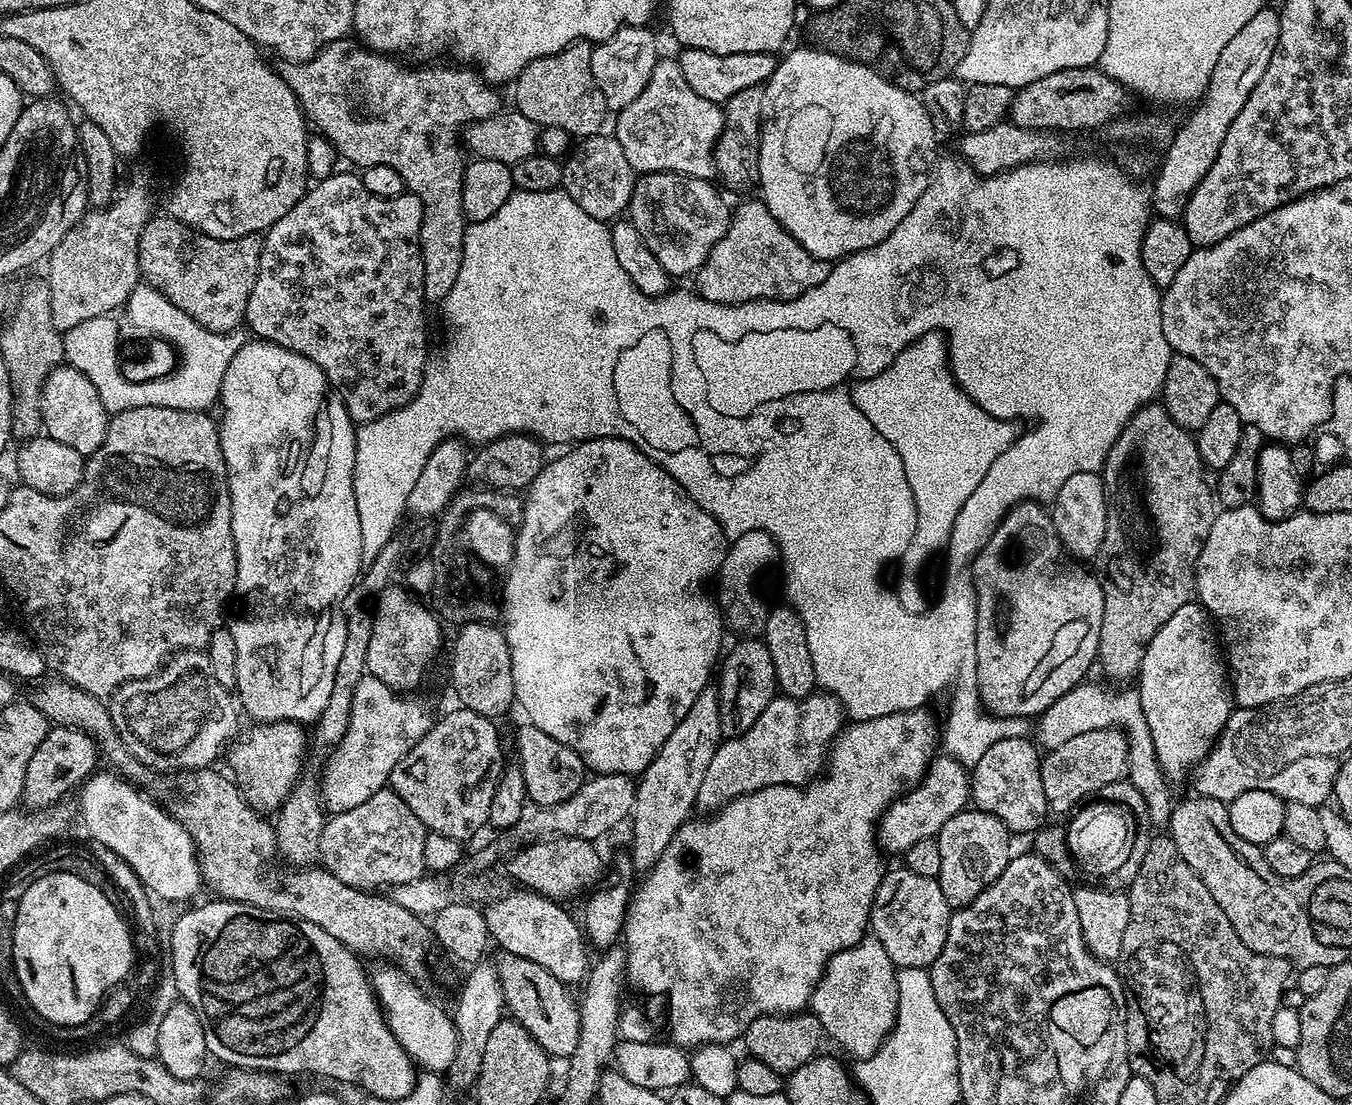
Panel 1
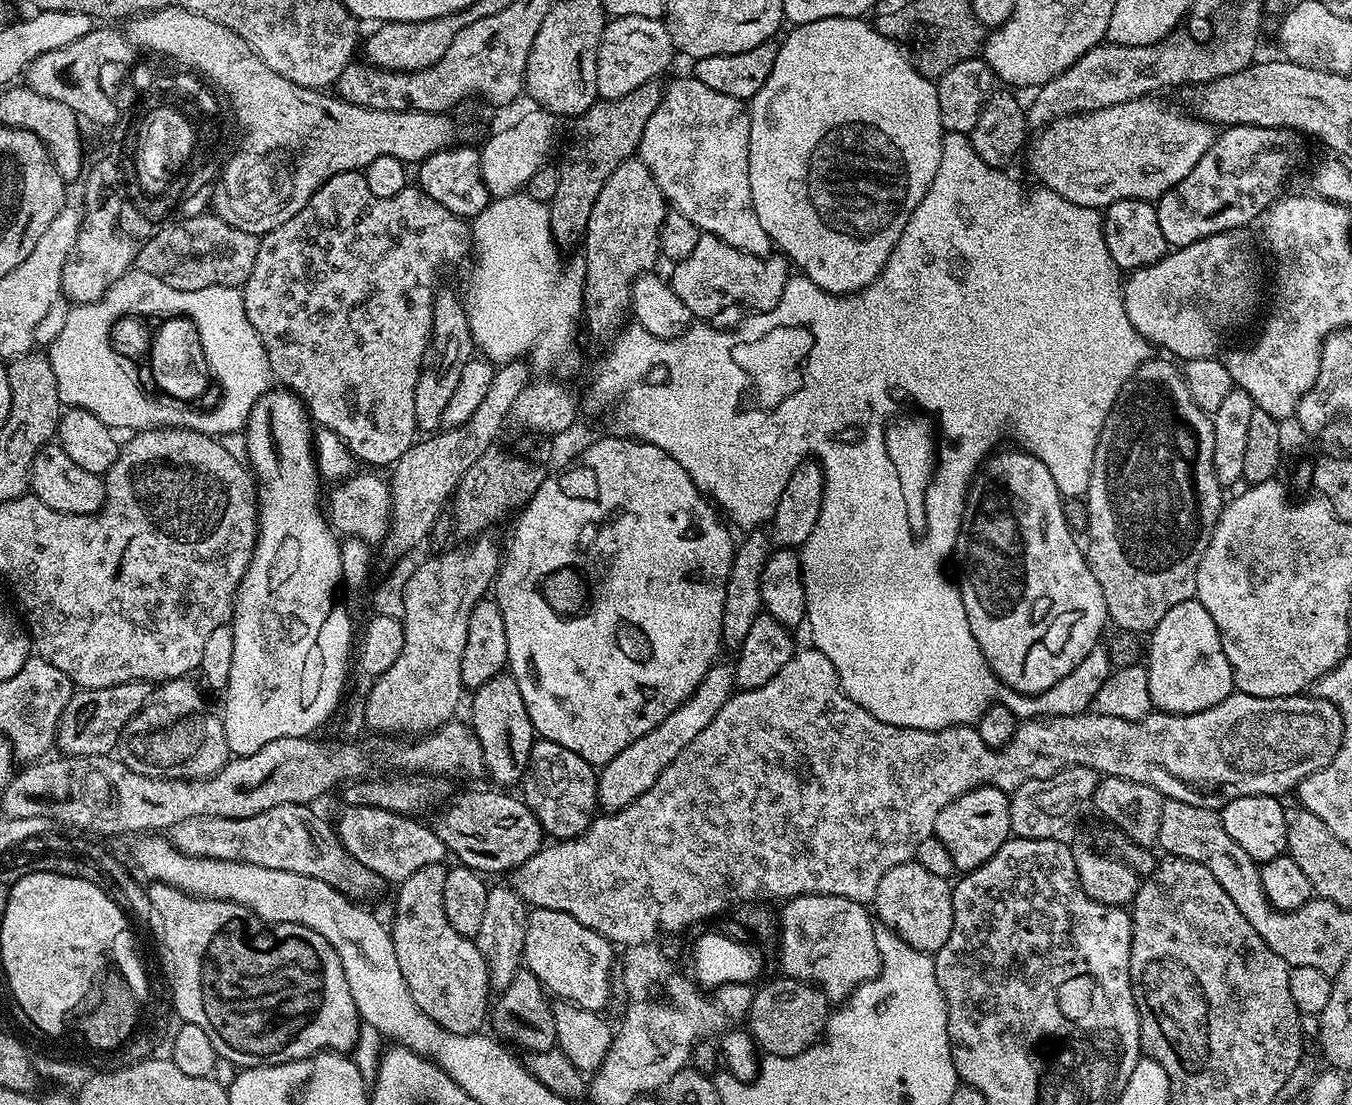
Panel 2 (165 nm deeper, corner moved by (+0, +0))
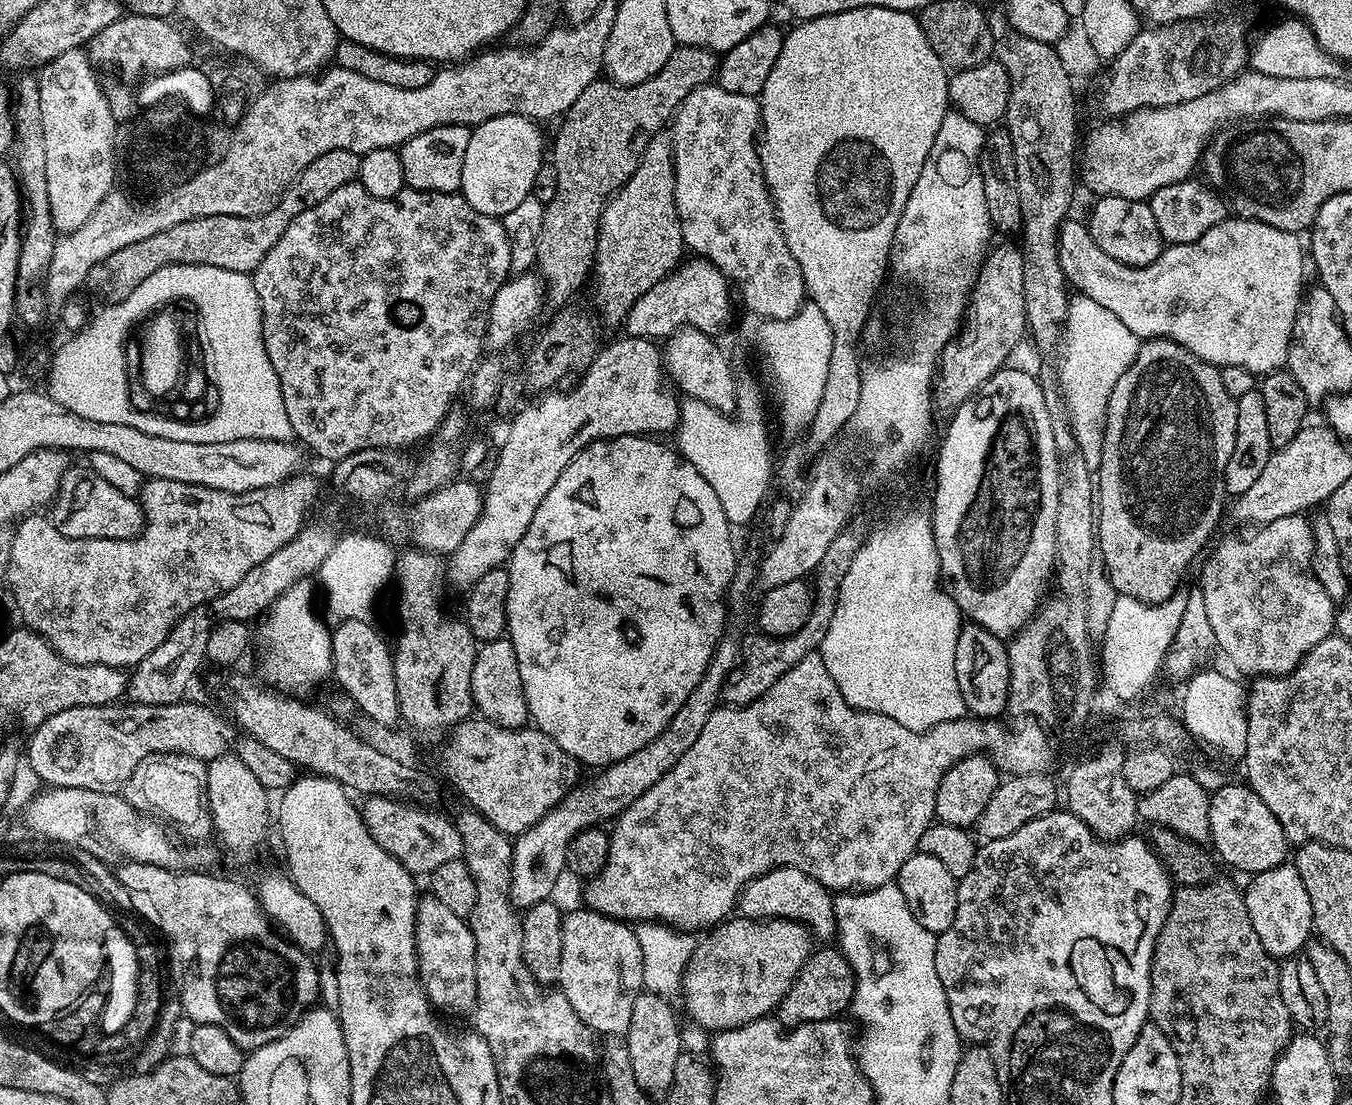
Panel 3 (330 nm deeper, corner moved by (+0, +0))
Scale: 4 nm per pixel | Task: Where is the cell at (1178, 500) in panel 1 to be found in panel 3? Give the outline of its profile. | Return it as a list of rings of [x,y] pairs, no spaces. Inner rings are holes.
[[[1145,340],[1141,343],[1140,353],[1134,362],[1118,378],[1114,390],[1108,399],[1108,412],[1104,415],[1102,458],[1098,469],[1098,556],[1108,573],[1110,582],[1122,596],[1138,599],[1143,603],[1156,604],[1174,595],[1181,587],[1184,575],[1189,575],[1189,568],[1196,556],[1204,552],[1208,539],[1216,532],[1220,524],[1220,515],[1225,515],[1226,493],[1224,490],[1224,471],[1226,462],[1230,462],[1230,454],[1234,454],[1234,434],[1238,424],[1236,397],[1226,394],[1226,386],[1222,386],[1220,369],[1214,364],[1199,360],[1173,340]]]

